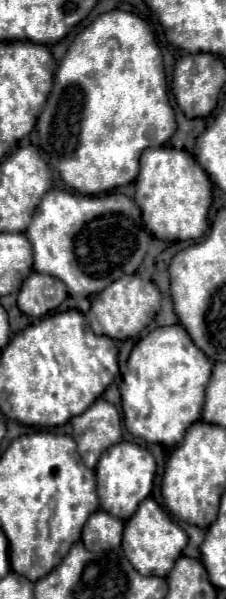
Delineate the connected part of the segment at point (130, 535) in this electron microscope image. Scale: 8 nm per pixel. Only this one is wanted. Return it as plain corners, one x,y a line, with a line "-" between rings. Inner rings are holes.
146,498
144,502
140,502
134,516
124,526
122,550
124,550
124,556
132,562
132,566
142,576
166,576
172,570
176,558
182,554
186,542
188,542
186,532
170,518
170,514
162,510
158,502
154,502
152,498

